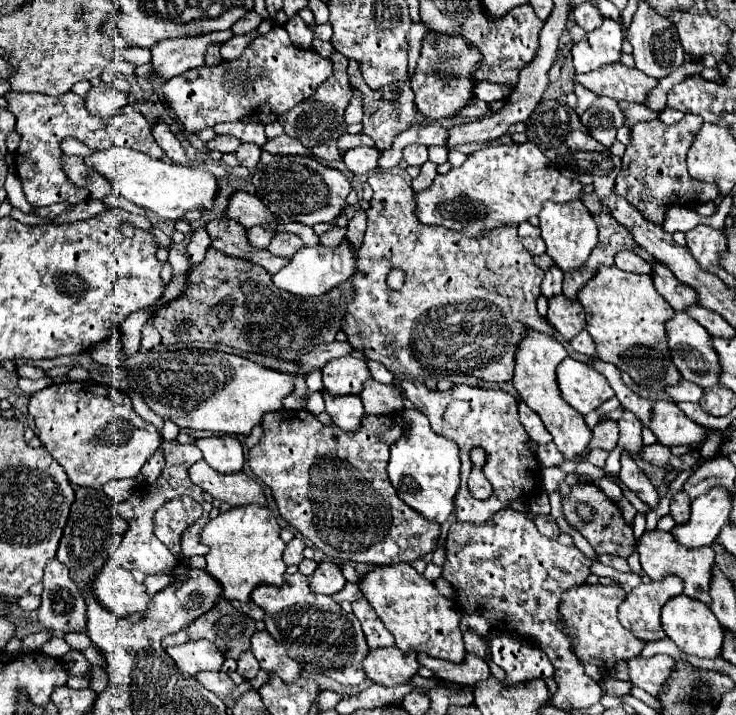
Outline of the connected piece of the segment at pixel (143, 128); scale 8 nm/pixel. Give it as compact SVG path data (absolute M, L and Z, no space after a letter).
M6 92L4 98L8 100L8 110L16 116L16 132L20 134L20 146L14 152L16 174L22 182L24 196L32 206L50 206L56 202L78 204L90 198L90 192L70 184L62 170L60 142L68 136L84 142L90 150L104 150L114 144L134 148L152 158L164 158L164 150L152 136L152 124L130 104L120 108L116 116L102 118L86 112L84 98L76 96L74 92L66 92L62 96Z

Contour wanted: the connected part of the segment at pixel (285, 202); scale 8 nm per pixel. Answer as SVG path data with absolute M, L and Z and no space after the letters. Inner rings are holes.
M262 152L262 158L256 166L256 172L252 176L252 184L256 188L256 196L266 202L266 208L278 216L282 222L302 222L308 226L314 226L318 222L332 222L346 206L346 196L352 190L346 176L334 168L322 166L314 156L272 156L268 152Z

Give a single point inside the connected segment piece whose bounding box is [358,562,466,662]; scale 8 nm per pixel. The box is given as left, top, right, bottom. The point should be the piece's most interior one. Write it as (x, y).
(420, 618)

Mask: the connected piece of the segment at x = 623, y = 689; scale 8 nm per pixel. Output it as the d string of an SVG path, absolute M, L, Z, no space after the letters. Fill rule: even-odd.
M606 678L604 682L602 682L602 688L604 688L604 692L608 694L608 696L626 696L628 694L628 690L630 690L630 682L620 682L620 680L616 680L616 678Z

